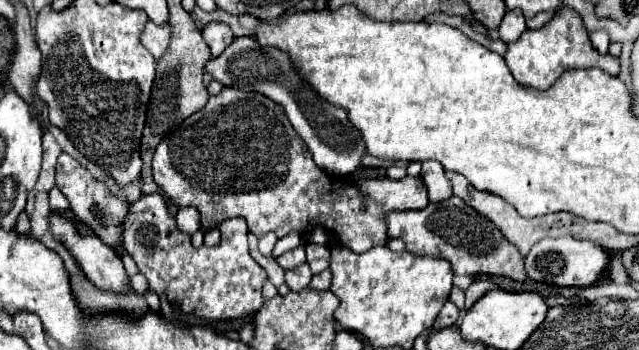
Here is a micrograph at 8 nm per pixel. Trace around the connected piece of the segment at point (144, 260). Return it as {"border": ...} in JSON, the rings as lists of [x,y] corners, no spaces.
{"border":[[[158,193],[142,195],[140,201],[130,205],[130,211],[124,219],[124,245],[122,247],[126,253],[132,255],[140,273],[148,279],[150,291],[154,291],[158,297],[164,295],[170,305],[176,303],[186,315],[194,315],[198,319],[208,319],[208,321],[228,321],[228,319],[252,315],[252,311],[258,311],[264,303],[262,283],[266,281],[266,273],[248,253],[248,227],[246,227],[246,221],[242,219],[224,221],[220,245],[216,247],[202,245],[196,249],[190,243],[190,235],[182,233],[176,227],[176,219],[170,215],[166,199],[162,199],[162,195]]]}

